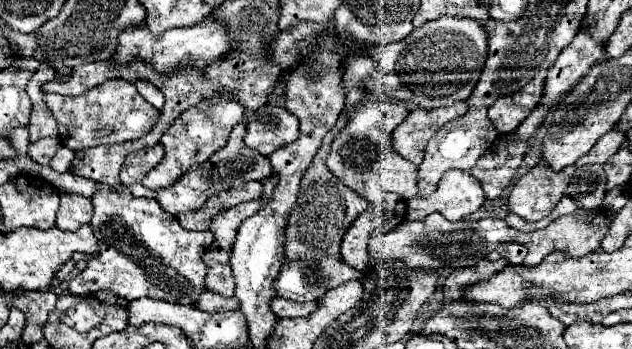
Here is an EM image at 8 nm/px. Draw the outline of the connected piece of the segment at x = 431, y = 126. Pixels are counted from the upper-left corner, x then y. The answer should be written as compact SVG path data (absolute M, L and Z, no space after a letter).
M456 102L450 108L434 108L434 110L416 108L406 116L402 124L396 126L392 134L392 148L402 158L420 164L424 158L424 146L428 138L432 138L432 134L436 134L436 130L440 130L444 122L462 116L464 110L468 110L466 102Z

